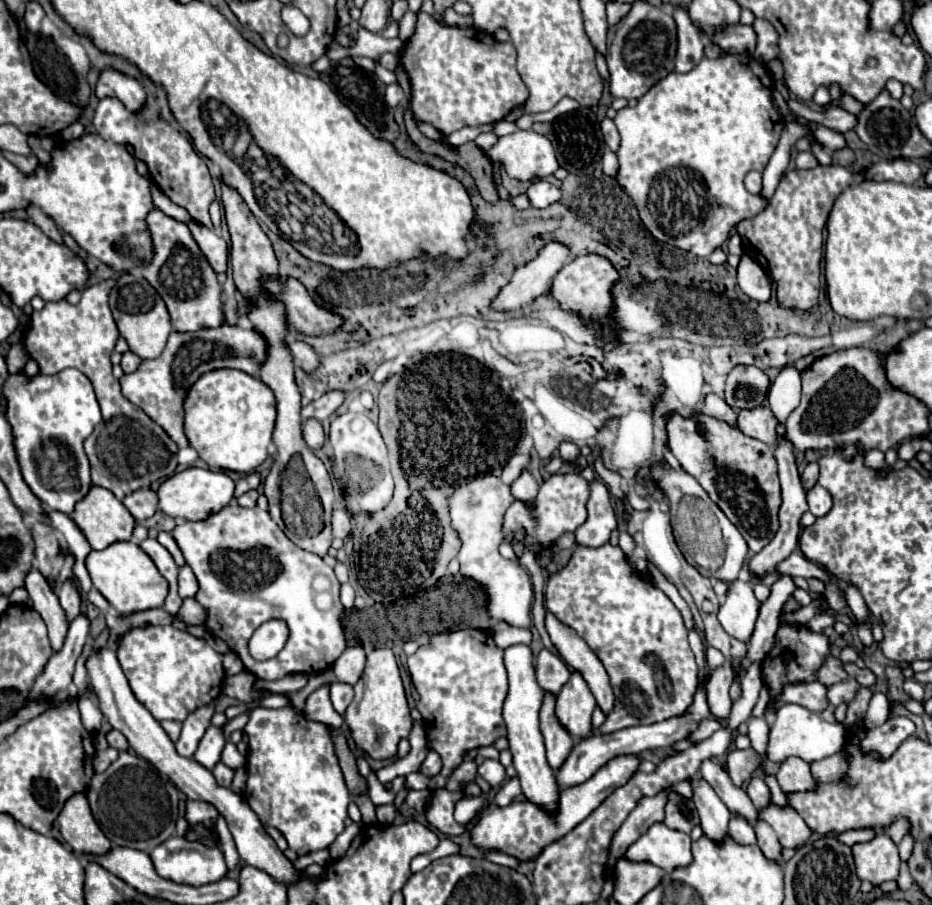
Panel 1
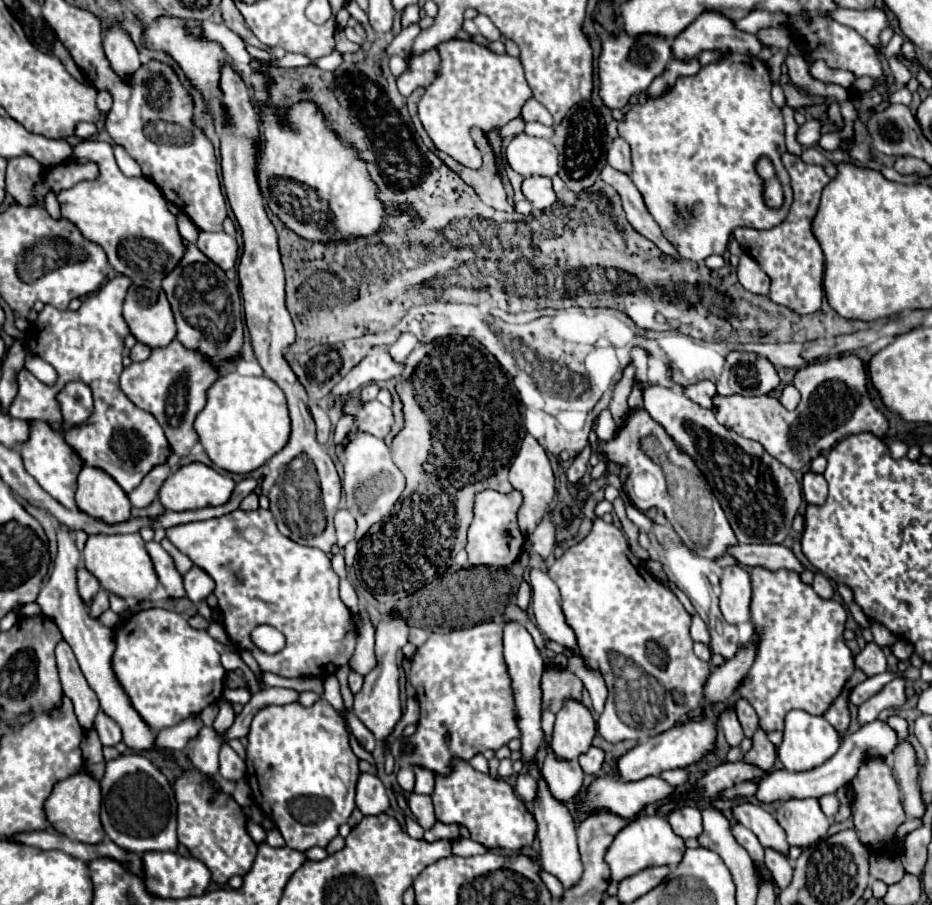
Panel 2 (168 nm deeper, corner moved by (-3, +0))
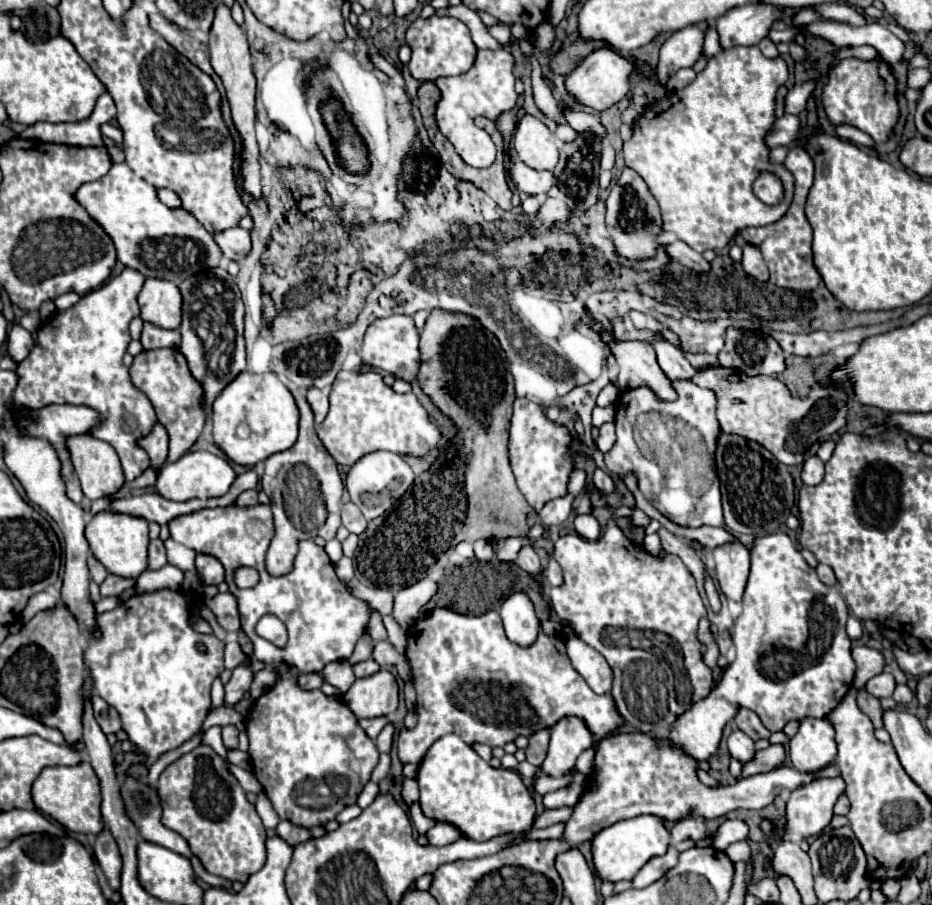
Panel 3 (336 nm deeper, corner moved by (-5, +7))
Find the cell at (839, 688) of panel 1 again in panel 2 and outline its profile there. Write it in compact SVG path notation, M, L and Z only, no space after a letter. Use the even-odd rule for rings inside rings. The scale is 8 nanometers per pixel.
M885 671L885 673L879 673L879 675L875 675L875 677L869 677L869 679L865 679L863 683L859 683L853 691L851 691L851 695L849 695L849 701L853 703L853 705L861 705L863 701L867 701L869 697L873 697L875 693L879 693L891 679L893 679L895 675L893 673L889 673L889 671Z

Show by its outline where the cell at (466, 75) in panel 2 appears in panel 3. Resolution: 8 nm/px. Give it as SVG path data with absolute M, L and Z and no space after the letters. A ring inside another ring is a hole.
M477 50L475 64L461 76L447 76L437 78L435 84L441 92L441 98L435 106L435 122L441 134L453 144L457 154L463 158L465 164L473 168L487 168L495 160L495 144L491 137L479 129L475 123L475 116L497 118L501 112L511 110L517 102L515 94L515 58L507 50Z

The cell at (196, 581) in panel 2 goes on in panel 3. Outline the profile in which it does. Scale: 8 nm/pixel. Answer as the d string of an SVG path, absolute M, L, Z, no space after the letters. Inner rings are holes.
M197 554L195 566L197 566L197 572L203 576L205 586L211 586L211 584L217 586L223 582L223 566L221 562L217 562L217 558L207 554Z

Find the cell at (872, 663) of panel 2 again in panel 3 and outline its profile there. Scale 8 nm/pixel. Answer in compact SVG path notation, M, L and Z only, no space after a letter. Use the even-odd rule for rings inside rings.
M855 646L853 648L853 660L857 664L857 672L855 672L855 680L853 686L857 690L861 690L861 686L865 686L865 682L877 674L883 672L885 666L885 656L869 646Z

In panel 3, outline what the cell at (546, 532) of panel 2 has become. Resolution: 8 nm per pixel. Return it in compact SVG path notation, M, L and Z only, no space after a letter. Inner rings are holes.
M549 556L547 568L545 568L545 576L547 576L547 580L551 582L551 586L559 586L559 584L561 584L561 566L559 566L557 560L551 558L551 556Z

